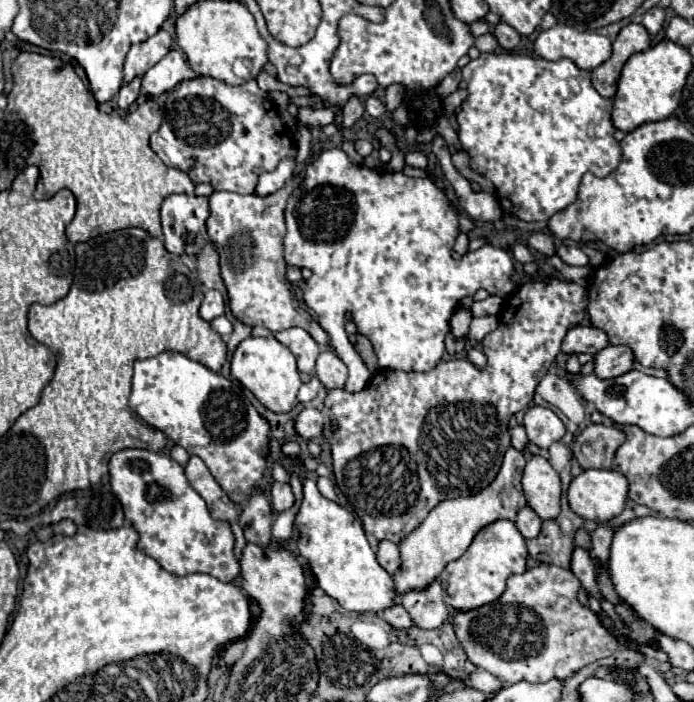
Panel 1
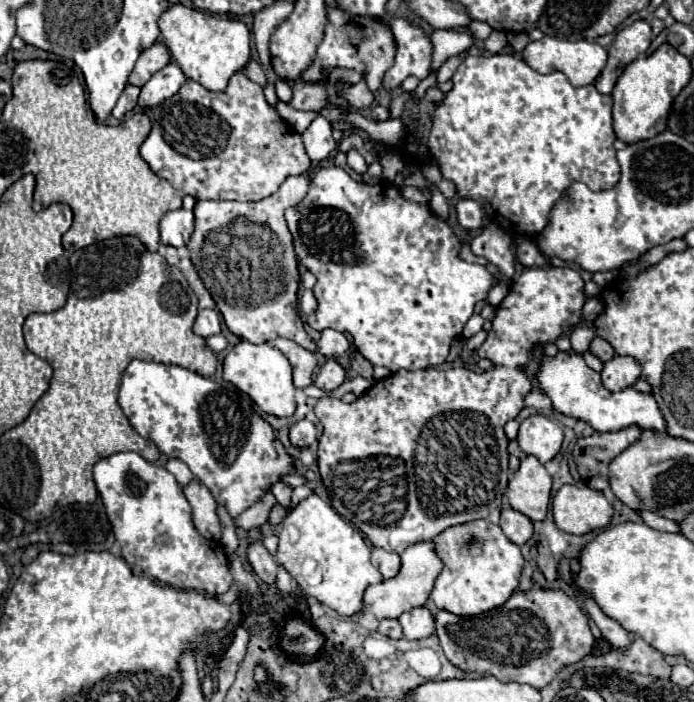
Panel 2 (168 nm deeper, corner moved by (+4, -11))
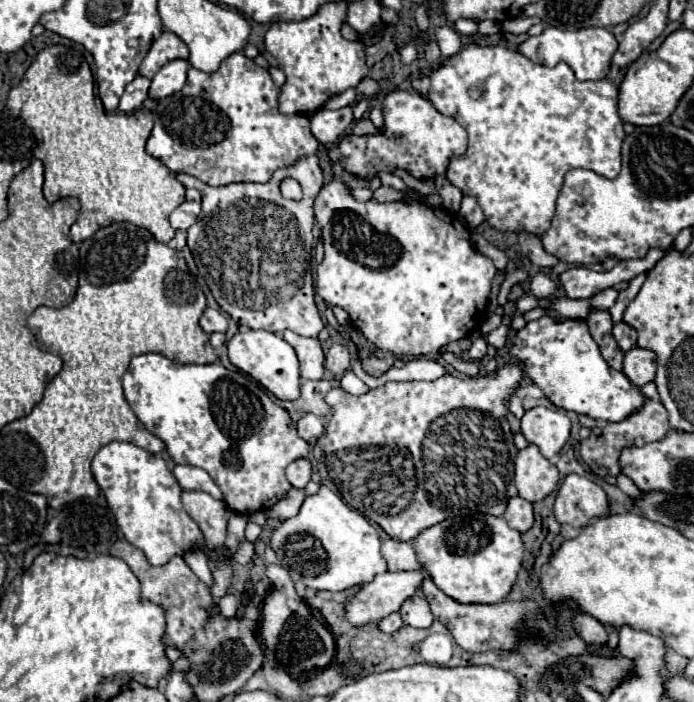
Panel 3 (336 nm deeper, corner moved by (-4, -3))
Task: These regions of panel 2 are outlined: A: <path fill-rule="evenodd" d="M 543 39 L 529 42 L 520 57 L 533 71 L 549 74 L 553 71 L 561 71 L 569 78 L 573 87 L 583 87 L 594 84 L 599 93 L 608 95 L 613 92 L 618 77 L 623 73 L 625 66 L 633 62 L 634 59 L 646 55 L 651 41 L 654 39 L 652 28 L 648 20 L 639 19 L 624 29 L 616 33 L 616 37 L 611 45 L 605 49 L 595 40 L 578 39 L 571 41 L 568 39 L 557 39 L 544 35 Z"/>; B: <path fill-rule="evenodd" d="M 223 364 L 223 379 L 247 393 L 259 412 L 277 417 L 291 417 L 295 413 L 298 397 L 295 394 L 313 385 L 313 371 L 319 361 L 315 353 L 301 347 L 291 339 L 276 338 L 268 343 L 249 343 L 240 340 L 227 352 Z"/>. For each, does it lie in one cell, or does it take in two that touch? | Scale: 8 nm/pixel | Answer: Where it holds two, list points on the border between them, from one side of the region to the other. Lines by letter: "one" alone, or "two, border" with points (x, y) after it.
A: two, border (607, 49), (606, 62), (594, 83)
B: two, border (270, 342), (287, 359), (291, 368), (293, 385), (298, 391)

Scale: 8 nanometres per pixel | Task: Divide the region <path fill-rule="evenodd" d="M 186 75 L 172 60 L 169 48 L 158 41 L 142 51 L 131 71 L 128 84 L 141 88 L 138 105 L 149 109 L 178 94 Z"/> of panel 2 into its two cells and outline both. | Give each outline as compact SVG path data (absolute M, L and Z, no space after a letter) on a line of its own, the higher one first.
M164 42L153 43L151 47L142 51L140 57L138 57L133 71L129 75L128 84L143 87L154 73L161 71L171 60L171 52Z
M171 60L166 67L154 73L151 79L141 87L138 105L147 110L152 106L160 105L166 99L171 99L173 95L178 94L185 80L186 75L181 67Z

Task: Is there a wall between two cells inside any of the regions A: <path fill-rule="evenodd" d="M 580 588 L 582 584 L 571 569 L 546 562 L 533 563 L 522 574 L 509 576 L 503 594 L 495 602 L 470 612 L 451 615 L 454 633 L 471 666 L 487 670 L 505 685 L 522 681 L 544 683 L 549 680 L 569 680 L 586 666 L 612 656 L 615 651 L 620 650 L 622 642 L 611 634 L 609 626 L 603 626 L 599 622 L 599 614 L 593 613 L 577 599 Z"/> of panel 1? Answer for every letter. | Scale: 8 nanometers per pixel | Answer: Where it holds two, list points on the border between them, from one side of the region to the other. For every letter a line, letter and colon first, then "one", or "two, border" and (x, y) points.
A: one

